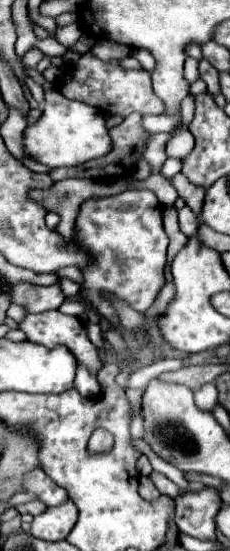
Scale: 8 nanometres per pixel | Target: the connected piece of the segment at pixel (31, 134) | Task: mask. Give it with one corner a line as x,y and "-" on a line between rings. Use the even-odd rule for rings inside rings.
23,67
45,91
45,110
41,118
35,124
29,124
23,132
23,150
29,158
51,168
59,168
59,166
79,166
93,158
101,158
101,154
109,152
111,138
105,128
105,118
97,108
85,102
65,98
61,92
53,90
51,83
47,82
45,85
46,80
42,74
32,68

